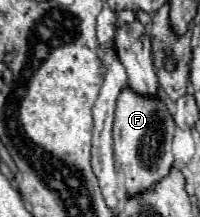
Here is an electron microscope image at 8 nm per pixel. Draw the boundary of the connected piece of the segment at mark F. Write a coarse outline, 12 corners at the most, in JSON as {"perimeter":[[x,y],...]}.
{"perimeter":[[122,87],[114,159],[126,197],[168,175],[176,123],[164,97]]}

